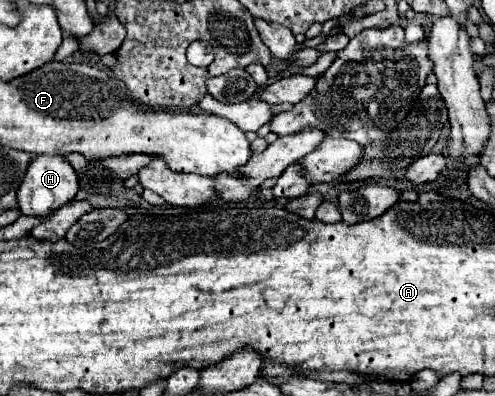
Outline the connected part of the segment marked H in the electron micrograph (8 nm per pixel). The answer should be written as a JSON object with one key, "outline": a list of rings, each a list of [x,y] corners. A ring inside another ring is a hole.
{"outline":[[[34,156],[34,160],[28,166],[26,178],[18,188],[18,208],[24,216],[48,216],[50,212],[58,210],[62,204],[72,202],[78,192],[78,174],[74,168],[62,158],[62,156]]]}

